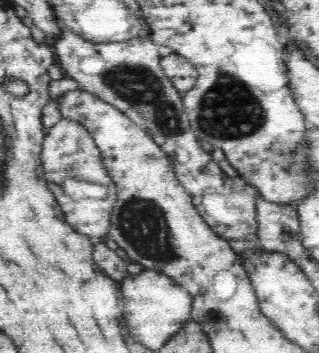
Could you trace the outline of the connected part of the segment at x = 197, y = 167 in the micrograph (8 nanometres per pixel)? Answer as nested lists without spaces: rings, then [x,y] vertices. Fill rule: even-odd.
[[[61,23],[60,33],[52,38],[57,64],[62,68],[64,75],[78,82],[81,89],[97,95],[103,102],[117,107],[133,123],[140,126],[152,139],[168,154],[172,160],[174,174],[179,184],[192,196],[203,221],[221,239],[225,241],[245,241],[250,235],[258,235],[257,208],[253,206],[239,206],[247,216],[239,222],[239,226],[225,226],[217,224],[207,210],[203,208],[201,200],[205,194],[225,194],[227,198],[235,192],[251,192],[251,186],[242,180],[242,177],[233,178],[213,160],[212,153],[202,146],[197,135],[190,127],[190,120],[185,110],[183,99],[179,91],[169,80],[160,65],[158,45],[149,35],[133,37],[130,41],[113,41],[110,43],[94,43],[76,35],[67,25]]]

